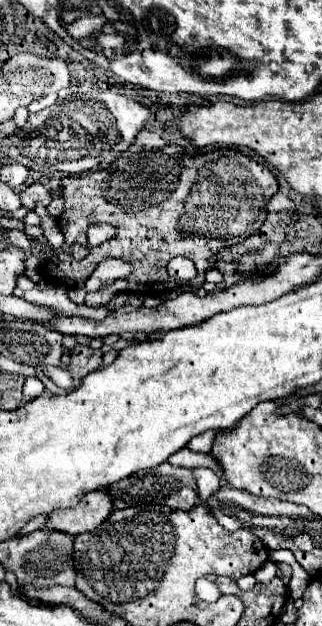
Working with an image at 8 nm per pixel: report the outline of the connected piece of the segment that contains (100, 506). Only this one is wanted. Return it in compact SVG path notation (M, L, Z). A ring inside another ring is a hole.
M106 489L86 493L74 509L60 509L50 513L46 529L66 531L68 535L80 535L96 529L114 511L114 497Z

